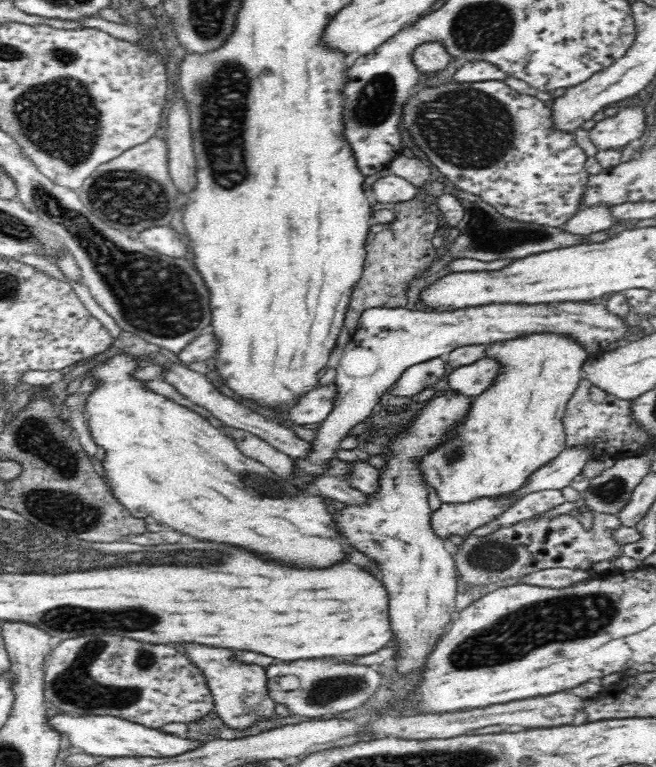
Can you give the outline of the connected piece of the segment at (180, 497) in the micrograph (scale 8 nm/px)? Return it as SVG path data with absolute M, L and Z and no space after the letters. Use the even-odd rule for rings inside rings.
M156 352L144 358L114 354L86 372L86 377L93 380L93 387L85 394L85 424L95 444L105 450L105 457L101 461L104 478L128 512L136 518L160 520L190 536L238 544L248 550L270 554L278 560L312 566L328 566L340 560L344 550L350 548L342 544L322 495L305 491L298 495L287 479L244 455L236 441L222 429L210 424L196 411L150 390L144 379L136 377L136 370L142 368L146 360L156 362L156 358ZM184 502L200 504L178 506ZM202 508L206 508L204 514L198 512Z

